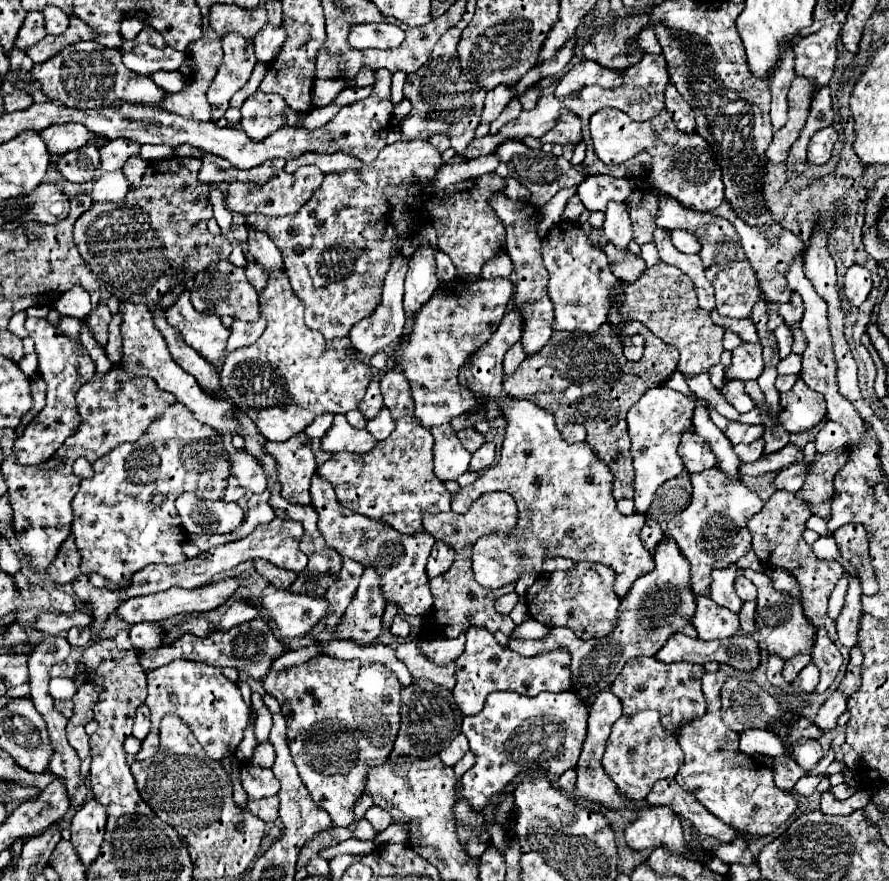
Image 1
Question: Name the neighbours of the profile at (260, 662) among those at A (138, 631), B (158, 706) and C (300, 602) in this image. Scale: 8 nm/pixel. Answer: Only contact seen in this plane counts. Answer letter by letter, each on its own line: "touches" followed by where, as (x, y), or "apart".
A: touches (151, 650)
B: touches (185, 659)
C: touches (268, 619)

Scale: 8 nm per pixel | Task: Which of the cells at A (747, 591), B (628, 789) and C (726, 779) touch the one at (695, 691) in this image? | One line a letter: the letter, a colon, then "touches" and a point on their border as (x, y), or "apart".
A: apart
B: touches (660, 719)
C: touches (704, 705)

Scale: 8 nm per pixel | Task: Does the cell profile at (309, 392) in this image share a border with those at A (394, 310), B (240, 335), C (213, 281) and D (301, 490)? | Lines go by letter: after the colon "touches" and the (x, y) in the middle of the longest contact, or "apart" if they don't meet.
A: touches (350, 341)
B: touches (256, 340)
C: touches (258, 304)
D: touches (283, 441)

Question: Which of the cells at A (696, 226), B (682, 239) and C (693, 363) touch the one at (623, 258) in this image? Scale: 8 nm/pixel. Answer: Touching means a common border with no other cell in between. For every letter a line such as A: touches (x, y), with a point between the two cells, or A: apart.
A: apart
B: apart
C: touches (635, 279)

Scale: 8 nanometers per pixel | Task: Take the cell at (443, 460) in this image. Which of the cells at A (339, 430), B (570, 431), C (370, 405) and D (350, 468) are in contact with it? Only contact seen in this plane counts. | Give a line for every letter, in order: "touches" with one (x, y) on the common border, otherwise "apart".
A: apart
B: apart
C: apart
D: touches (432, 457)

